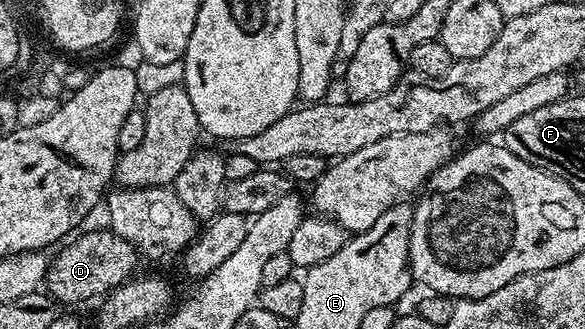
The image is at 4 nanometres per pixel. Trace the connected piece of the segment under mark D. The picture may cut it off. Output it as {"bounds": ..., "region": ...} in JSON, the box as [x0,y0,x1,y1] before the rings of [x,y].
{"bounds":[45,227,141,306],"region":[[[110,227],[91,229],[88,233],[82,233],[72,236],[58,250],[60,253],[50,258],[47,267],[45,289],[60,306],[79,305],[82,301],[93,300],[94,297],[106,297],[118,285],[124,285],[132,280],[136,272],[135,264],[141,261],[133,243],[129,243],[129,239],[121,239],[121,235],[117,235]]]}

